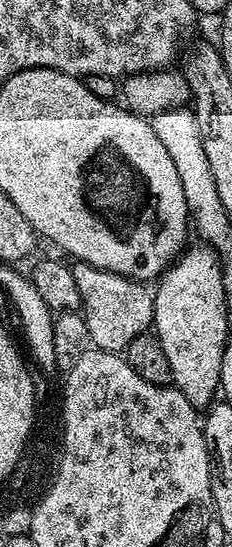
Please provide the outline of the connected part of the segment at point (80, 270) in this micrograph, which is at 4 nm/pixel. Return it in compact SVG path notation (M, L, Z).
M75 261L70 266L82 301L80 313L88 324L91 343L99 350L125 351L136 336L147 333L154 320L154 290L145 282Z

